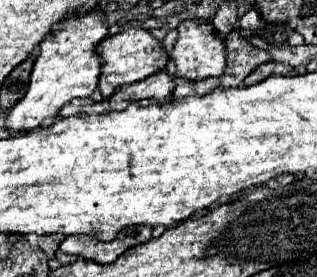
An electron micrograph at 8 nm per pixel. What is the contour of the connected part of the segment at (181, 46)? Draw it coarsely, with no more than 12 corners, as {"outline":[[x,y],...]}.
{"outline":[[183,20],[171,50],[175,76],[225,72],[225,42],[211,20]]}

